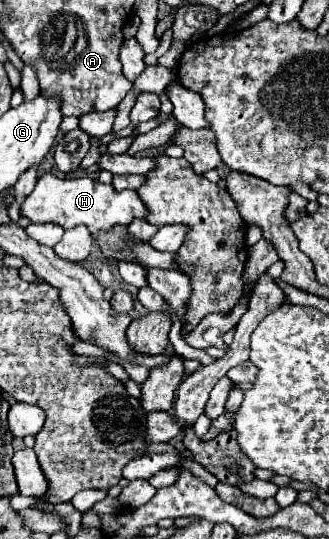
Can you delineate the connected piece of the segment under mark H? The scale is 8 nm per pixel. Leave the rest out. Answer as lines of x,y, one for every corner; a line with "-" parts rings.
50,173
42,175
34,191
22,203
22,215
32,223
56,223
62,229
72,229
76,225
86,225
92,235
100,231
110,231
116,225
128,225
132,219
146,219
148,211
136,191
114,191
96,179
58,179

